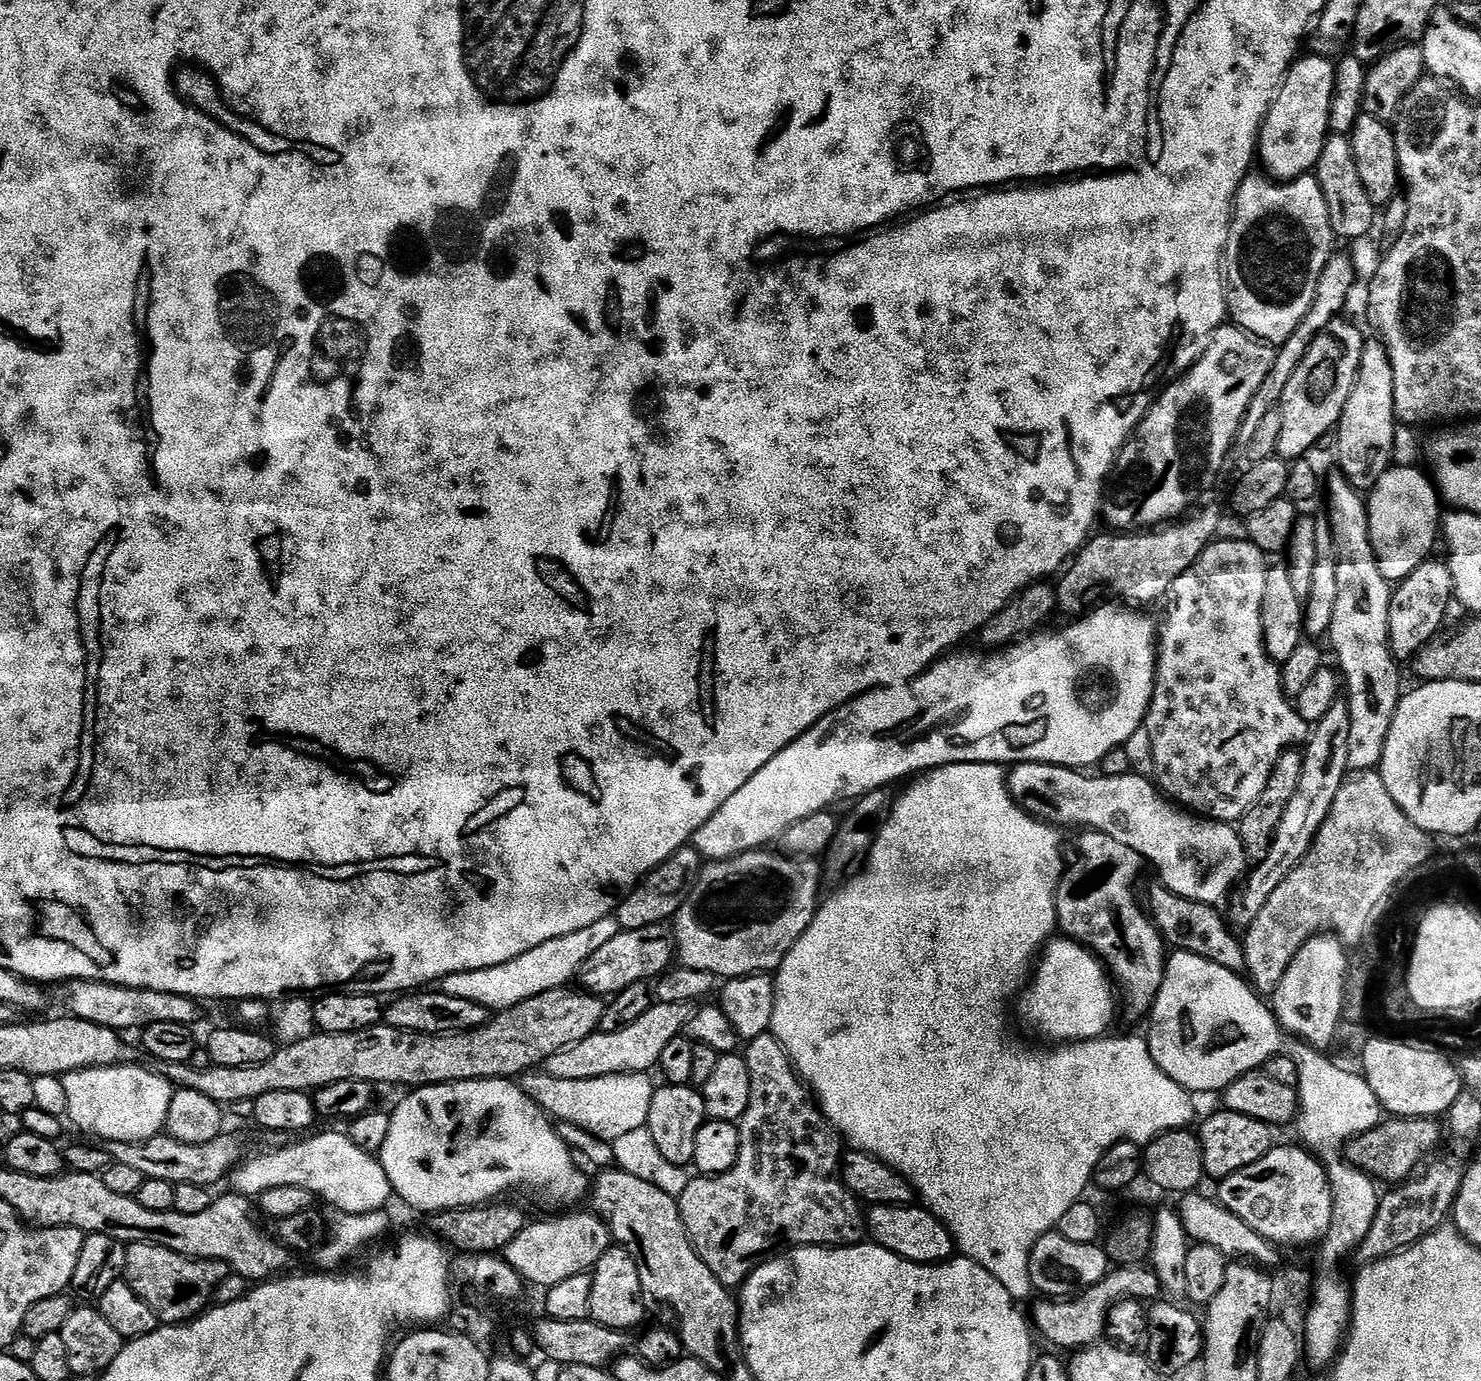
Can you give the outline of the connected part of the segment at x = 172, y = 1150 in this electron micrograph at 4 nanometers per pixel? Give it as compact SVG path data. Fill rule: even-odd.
M225 1131L223 1134L215 1136L214 1139L210 1142L202 1142L201 1144L187 1144L186 1142L178 1142L178 1138L174 1138L173 1136L169 1136L167 1134L161 1134L155 1136L154 1138L150 1138L149 1140L139 1140L138 1142L114 1142L113 1140L109 1140L107 1141L106 1147L109 1157L111 1157L111 1159L115 1161L115 1163L121 1164L122 1166L130 1166L134 1170L140 1171L140 1173L144 1175L145 1180L161 1180L162 1182L170 1182L174 1185L191 1182L193 1186L202 1186L203 1188L211 1189L213 1187L212 1184L218 1183L219 1180L227 1181L229 1177L231 1177L233 1168L235 1168L237 1164L241 1163L242 1160L242 1155L240 1156L240 1151L242 1151L244 1148L243 1142L240 1141L234 1133L227 1132L228 1131Z

